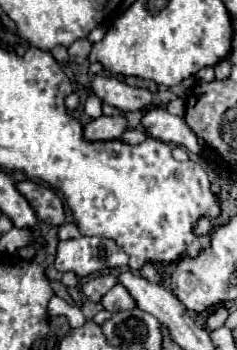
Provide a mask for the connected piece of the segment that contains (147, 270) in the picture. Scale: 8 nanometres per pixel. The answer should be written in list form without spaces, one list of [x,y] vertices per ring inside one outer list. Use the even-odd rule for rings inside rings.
[[[145,263],[144,266],[140,269],[140,274],[142,277],[146,278],[149,282],[152,283],[161,283],[162,278],[155,265],[152,263]]]

